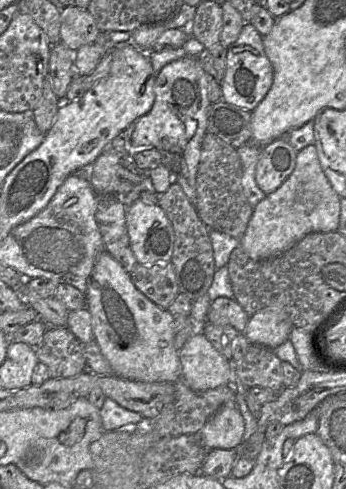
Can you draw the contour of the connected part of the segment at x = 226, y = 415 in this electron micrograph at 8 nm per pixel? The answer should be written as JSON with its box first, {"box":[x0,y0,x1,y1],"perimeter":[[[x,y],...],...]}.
{"box":[200,403,245,450],"perimeter":[[[236,403],[225,404],[216,411],[200,431],[208,450],[236,449],[243,443],[245,419]]]}

